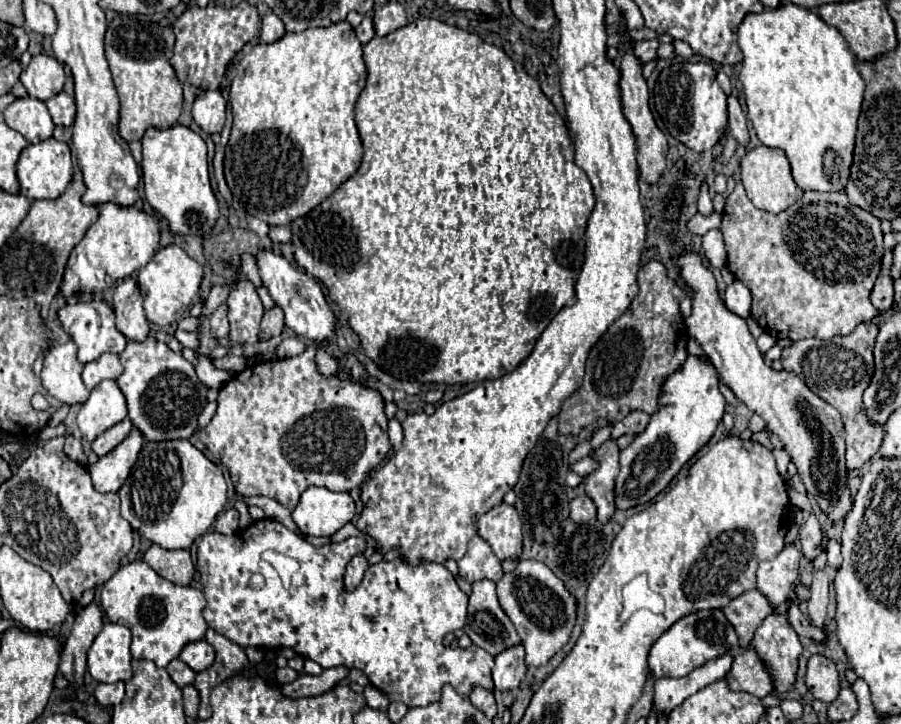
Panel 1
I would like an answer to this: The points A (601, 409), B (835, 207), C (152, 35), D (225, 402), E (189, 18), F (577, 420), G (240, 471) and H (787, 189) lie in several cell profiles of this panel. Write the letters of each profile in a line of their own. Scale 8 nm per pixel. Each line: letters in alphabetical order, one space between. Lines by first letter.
A F
B
C
D G
E
H

